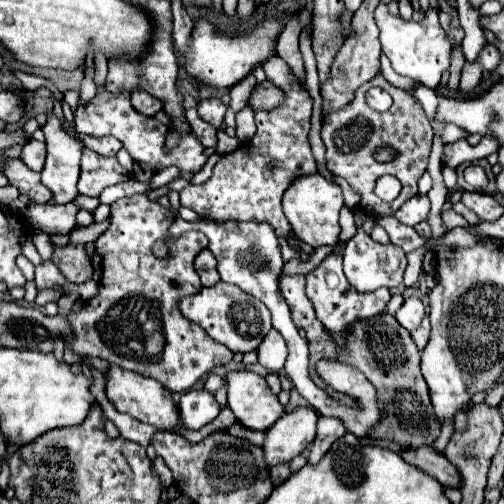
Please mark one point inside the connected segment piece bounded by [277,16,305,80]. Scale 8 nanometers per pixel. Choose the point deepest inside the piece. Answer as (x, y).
(288, 44)

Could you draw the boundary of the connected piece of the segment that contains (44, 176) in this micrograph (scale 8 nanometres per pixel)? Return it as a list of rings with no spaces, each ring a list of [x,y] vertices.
[[[53,112],[47,116],[43,132],[47,138],[47,160],[41,172],[41,180],[47,188],[53,190],[55,204],[73,202],[79,194],[77,180],[83,146],[61,130],[61,122]]]

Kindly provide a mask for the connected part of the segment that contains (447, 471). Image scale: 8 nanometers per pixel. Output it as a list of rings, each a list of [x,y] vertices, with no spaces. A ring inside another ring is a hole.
[[[433,446],[411,448],[411,450],[401,452],[401,456],[409,464],[413,464],[419,470],[437,478],[445,488],[461,488],[461,484],[463,484],[457,468],[443,454],[439,454]]]

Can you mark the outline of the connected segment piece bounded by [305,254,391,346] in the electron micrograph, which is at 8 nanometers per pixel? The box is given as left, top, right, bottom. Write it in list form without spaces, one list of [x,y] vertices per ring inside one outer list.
[[[329,254],[313,272],[307,274],[307,298],[313,302],[317,318],[325,324],[325,328],[333,334],[335,342],[339,346],[343,346],[345,342],[345,334],[349,330],[349,326],[361,318],[369,318],[375,314],[381,314],[391,298],[387,288],[379,288],[375,292],[355,292],[355,288],[351,288],[351,284],[347,282],[343,268],[341,268],[343,258],[339,254]]]

